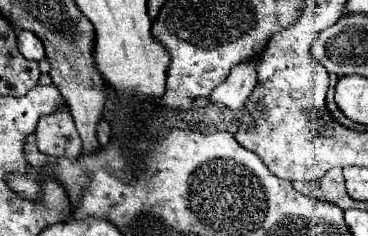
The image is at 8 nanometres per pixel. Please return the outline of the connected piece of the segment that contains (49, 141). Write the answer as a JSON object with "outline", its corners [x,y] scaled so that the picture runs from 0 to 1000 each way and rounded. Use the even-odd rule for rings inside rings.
{"outline":[[[171,436],[149,479],[117,487],[101,530],[101,623],[122,657],[144,665],[215,665],[220,589],[204,547],[193,470]]]}

